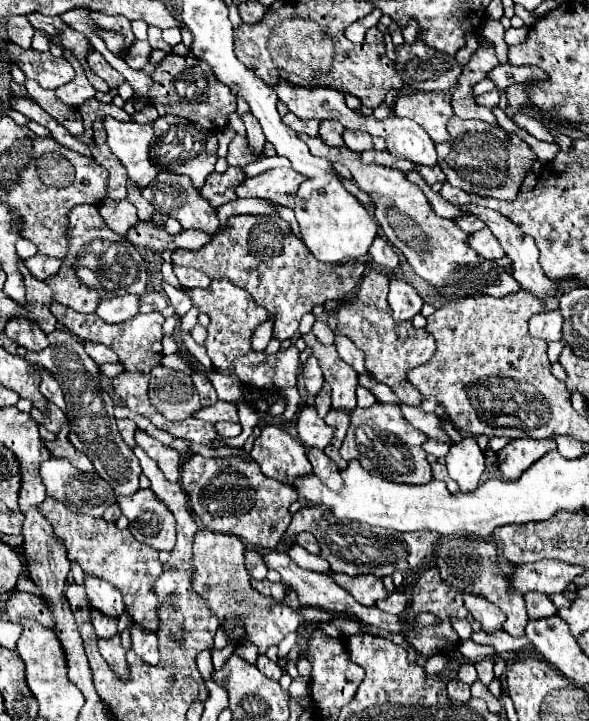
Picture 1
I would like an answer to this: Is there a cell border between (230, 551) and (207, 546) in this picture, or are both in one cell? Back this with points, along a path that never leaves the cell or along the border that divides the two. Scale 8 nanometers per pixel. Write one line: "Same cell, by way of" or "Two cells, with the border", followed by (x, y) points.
Same cell, by way of (207, 547)

